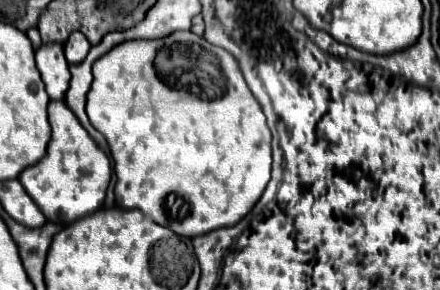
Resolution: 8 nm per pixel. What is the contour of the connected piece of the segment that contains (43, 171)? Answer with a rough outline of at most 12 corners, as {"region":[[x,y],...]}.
{"region":[[65,101],[49,103],[51,141],[19,181],[47,221],[101,209],[105,151]]}

